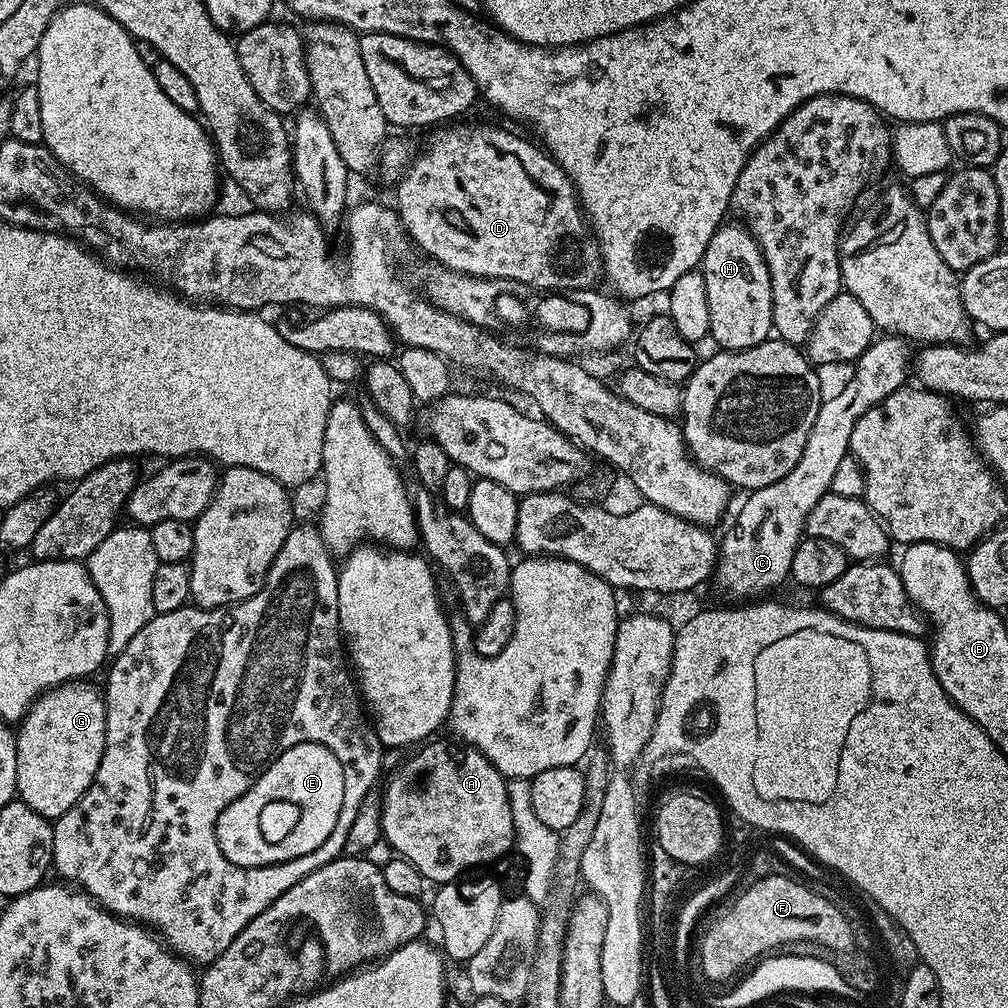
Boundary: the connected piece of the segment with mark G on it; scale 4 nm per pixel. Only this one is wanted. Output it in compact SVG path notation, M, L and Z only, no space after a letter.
M69 682L49 688L32 703L32 709L18 724L19 799L49 818L66 814L94 782L105 746L106 706L101 689L91 688L88 682Z

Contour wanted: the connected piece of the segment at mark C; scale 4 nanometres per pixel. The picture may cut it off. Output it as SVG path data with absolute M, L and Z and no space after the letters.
M881 335L873 339L872 345L854 361L851 369L852 377L841 386L840 392L825 399L818 410L818 418L814 418L814 426L810 429L810 438L806 438L806 450L802 458L798 458L798 466L786 474L786 478L778 478L765 488L757 488L747 493L748 501L740 508L732 529L725 534L724 540L719 541L718 555L716 557L716 570L714 580L717 580L726 591L732 596L748 596L744 598L760 598L763 592L779 586L783 580L789 579L794 562L794 550L800 545L800 541L806 532L808 515L814 506L824 496L828 495L844 459L850 456L850 434L854 434L854 426L858 426L858 418L866 414L875 404L880 404L890 394L897 392L899 388L905 387L904 380L910 376L910 365L914 360L914 348L909 341L902 336Z

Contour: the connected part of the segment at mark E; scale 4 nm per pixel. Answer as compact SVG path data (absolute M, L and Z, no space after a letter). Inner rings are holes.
M298 746L284 754L266 776L258 778L246 792L240 792L224 806L216 824L216 840L224 856L236 864L236 870L288 870L298 862L322 862L322 848L330 848L330 840L338 834L342 822L342 818L338 818L338 808L348 790L344 788L342 770L332 756L334 752L332 746ZM270 798L294 800L302 814L302 822L294 834L274 848L266 846L264 840L256 840L256 818Z

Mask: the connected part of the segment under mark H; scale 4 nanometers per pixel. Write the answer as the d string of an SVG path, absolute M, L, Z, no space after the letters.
M725 222L710 238L702 261L702 271L706 278L706 302L710 302L710 336L716 339L721 349L737 352L750 346L758 346L773 335L772 327L772 287L770 274L764 261L762 250L752 233L743 223Z

